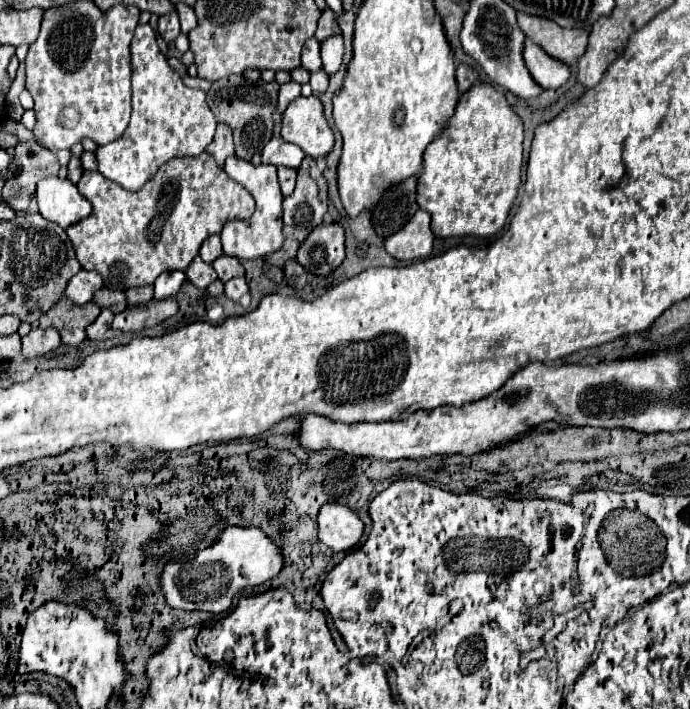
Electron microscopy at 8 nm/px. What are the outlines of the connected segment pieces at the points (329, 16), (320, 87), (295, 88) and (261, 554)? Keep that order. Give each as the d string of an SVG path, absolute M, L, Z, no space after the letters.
M324 9L324 11L322 11L322 17L320 17L320 21L318 21L318 29L316 29L314 37L316 37L318 41L324 41L324 39L332 37L334 33L340 33L340 27L338 27L338 23L336 23L336 17L334 17L334 13L332 13L330 9Z
M322 69L316 71L316 73L312 73L312 75L310 75L310 85L312 85L314 95L324 93L324 91L328 89L328 75L326 75Z
M288 81L280 85L280 95L278 95L278 113L284 113L288 103L300 95L300 85L294 81Z
M226 527L210 547L196 555L194 561L168 563L162 571L160 585L167 603L174 609L222 613L230 609L238 591L274 579L282 567L282 549L268 539L260 527Z

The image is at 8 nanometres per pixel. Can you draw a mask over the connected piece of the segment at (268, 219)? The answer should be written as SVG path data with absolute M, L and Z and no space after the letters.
M228 157L224 163L224 171L230 179L240 183L256 201L256 211L246 221L232 221L226 223L220 237L222 237L222 249L226 255L238 257L238 259L258 259L264 255L270 255L282 247L282 193L276 179L276 167L274 165L258 165L254 167L250 161L242 161L238 157Z

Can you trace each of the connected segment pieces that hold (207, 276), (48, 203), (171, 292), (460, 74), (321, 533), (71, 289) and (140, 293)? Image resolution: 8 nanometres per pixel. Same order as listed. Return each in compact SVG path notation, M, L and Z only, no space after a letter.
M194 257L194 261L188 265L186 277L200 289L206 289L212 281L216 281L216 273L214 273L212 265L204 263L200 257Z
M42 179L36 189L36 199L40 215L48 221L62 225L62 229L90 217L92 213L92 205L78 193L76 185L68 179Z
M182 271L162 273L162 275L154 281L154 299L162 301L162 299L172 299L172 297L176 297L182 281L184 281L184 273L182 273Z
M458 65L456 69L456 81L458 81L458 91L466 93L478 79L478 73L466 65Z
M326 503L318 513L318 537L332 551L352 549L364 533L362 519L348 507Z
M80 271L70 279L64 297L70 299L74 305L86 305L92 301L98 289L102 289L102 277L94 271Z
M132 287L126 291L126 297L128 297L130 307L146 305L152 299L152 287Z

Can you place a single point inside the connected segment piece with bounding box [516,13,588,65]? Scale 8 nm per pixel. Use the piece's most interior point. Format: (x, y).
(566, 45)

